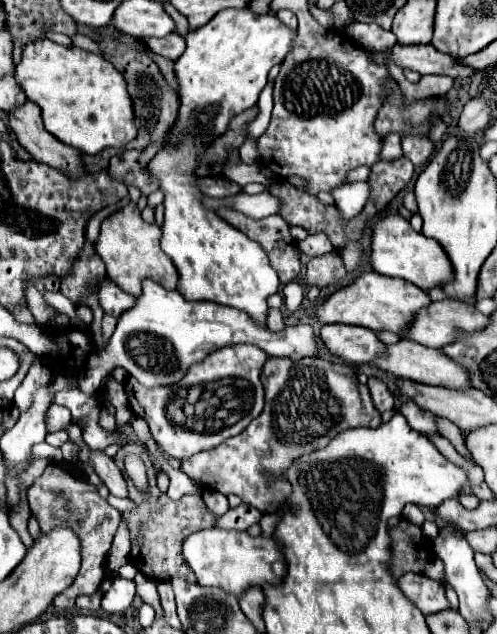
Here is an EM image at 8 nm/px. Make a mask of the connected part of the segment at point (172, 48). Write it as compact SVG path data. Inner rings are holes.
M169 34L165 38L147 38L147 48L167 60L177 60L185 50L185 38L179 34Z

